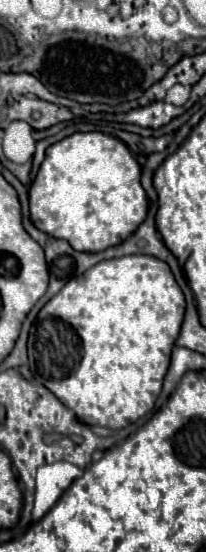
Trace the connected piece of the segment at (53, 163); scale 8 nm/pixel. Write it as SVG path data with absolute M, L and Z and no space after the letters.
M101 131L91 133L73 133L45 151L45 161L41 163L37 177L29 189L29 211L31 223L57 239L65 239L77 251L103 251L107 247L119 245L125 241L145 219L149 200L145 189L141 187L141 169L131 151L117 137L105 135Z

